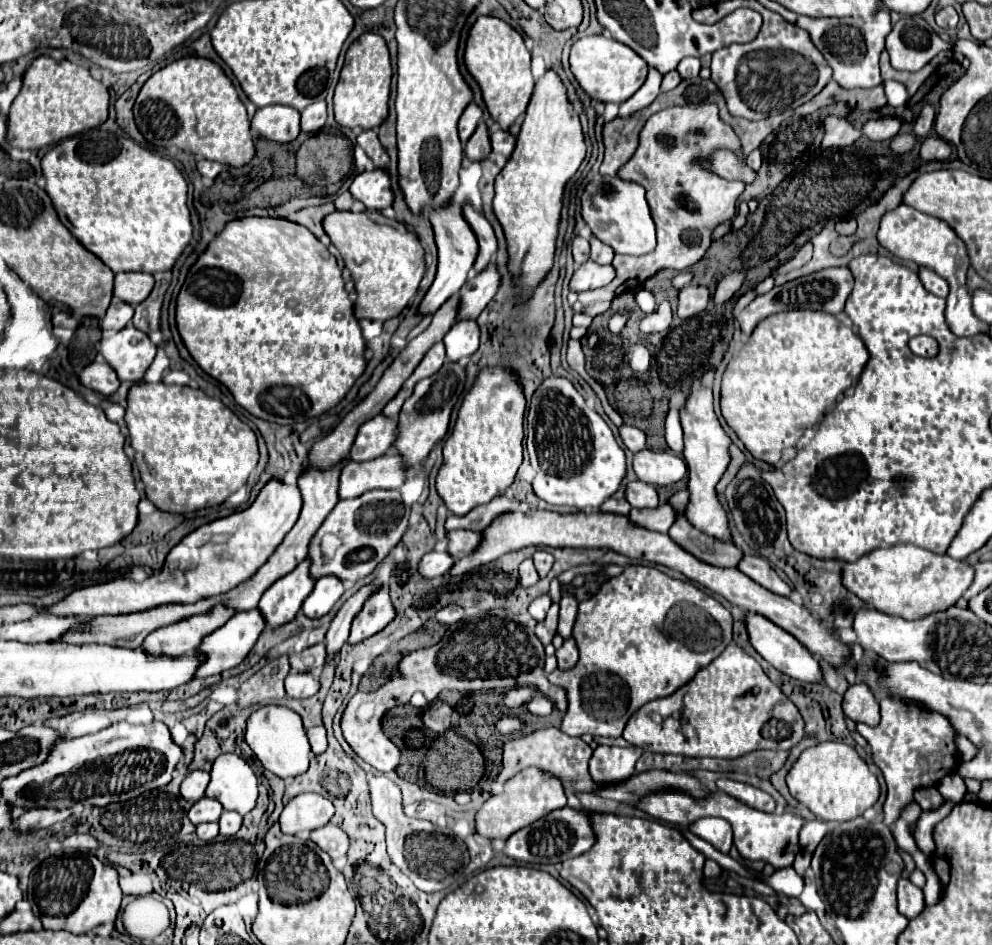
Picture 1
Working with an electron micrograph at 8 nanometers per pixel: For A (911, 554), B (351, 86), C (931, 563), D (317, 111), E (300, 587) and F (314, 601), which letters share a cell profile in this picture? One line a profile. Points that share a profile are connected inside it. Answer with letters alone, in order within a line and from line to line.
A C
B
D
E
F

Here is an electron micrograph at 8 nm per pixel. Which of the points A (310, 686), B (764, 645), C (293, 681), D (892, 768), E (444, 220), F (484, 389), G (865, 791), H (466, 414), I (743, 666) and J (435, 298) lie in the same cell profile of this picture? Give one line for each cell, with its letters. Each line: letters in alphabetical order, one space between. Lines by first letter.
A C
B
D
E J
F H
G
I

